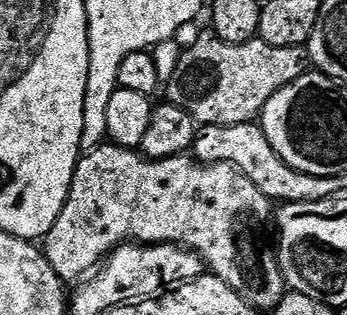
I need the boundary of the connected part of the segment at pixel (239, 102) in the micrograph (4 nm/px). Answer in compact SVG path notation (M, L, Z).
M206 29L199 40L184 50L177 65L177 73L166 84L166 98L185 109L199 125L241 125L255 123L262 116L265 105L273 93L285 89L297 77L308 74L309 56L306 47L274 47L258 37L247 43L226 43L214 30Z

